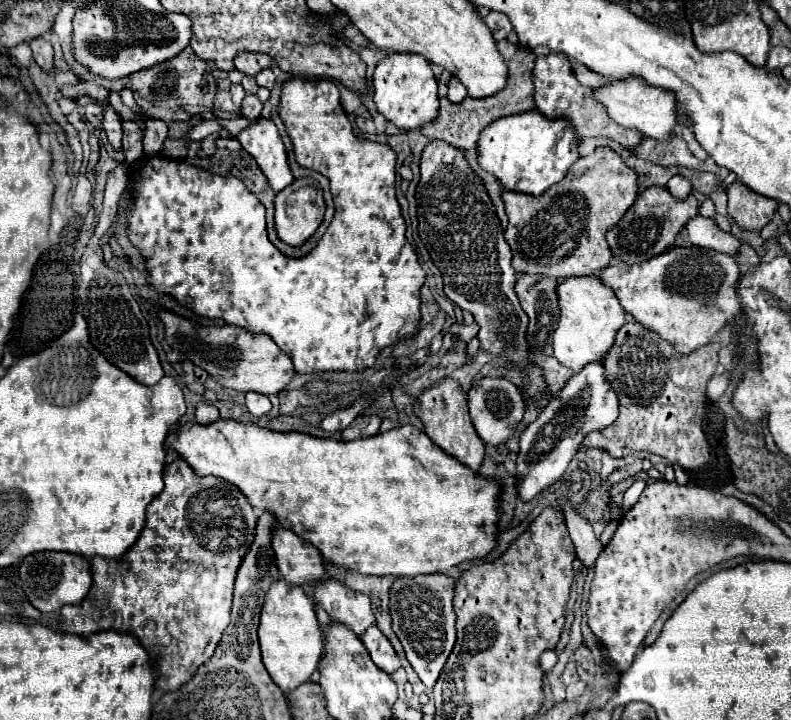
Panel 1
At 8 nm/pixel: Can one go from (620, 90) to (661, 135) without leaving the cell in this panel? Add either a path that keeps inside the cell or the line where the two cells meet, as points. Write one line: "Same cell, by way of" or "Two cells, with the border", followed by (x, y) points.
Same cell, by way of (644, 107)

